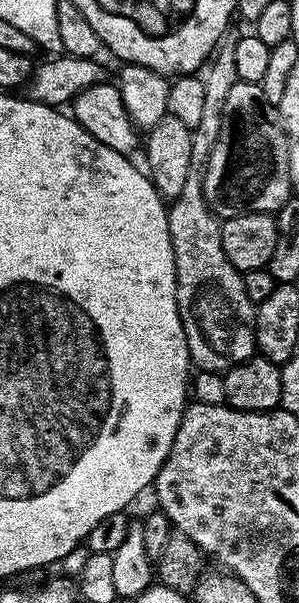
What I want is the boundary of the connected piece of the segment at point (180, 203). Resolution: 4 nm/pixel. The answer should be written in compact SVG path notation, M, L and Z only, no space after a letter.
M232 45L223 47L215 52L203 72L206 105L202 121L192 128L192 168L182 193L178 193L178 197L171 200L168 207L170 241L176 266L176 300L188 357L199 370L217 373L229 371L234 365L257 354L257 304L246 297L242 272L226 261L226 252L222 250L221 220L208 208L204 196L204 165L208 162L210 149L214 149L214 141L218 141L220 126L224 123L226 97L230 97L230 89L234 89L239 80L235 49Z

